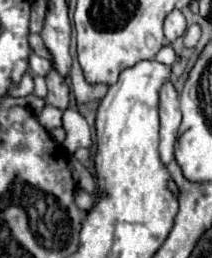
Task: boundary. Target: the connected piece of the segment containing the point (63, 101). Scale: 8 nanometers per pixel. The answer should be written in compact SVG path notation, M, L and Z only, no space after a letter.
M51 71L45 79L47 79L47 89L49 89L45 101L49 105L57 107L57 109L67 109L69 107L69 97L71 97L67 81L57 71Z

